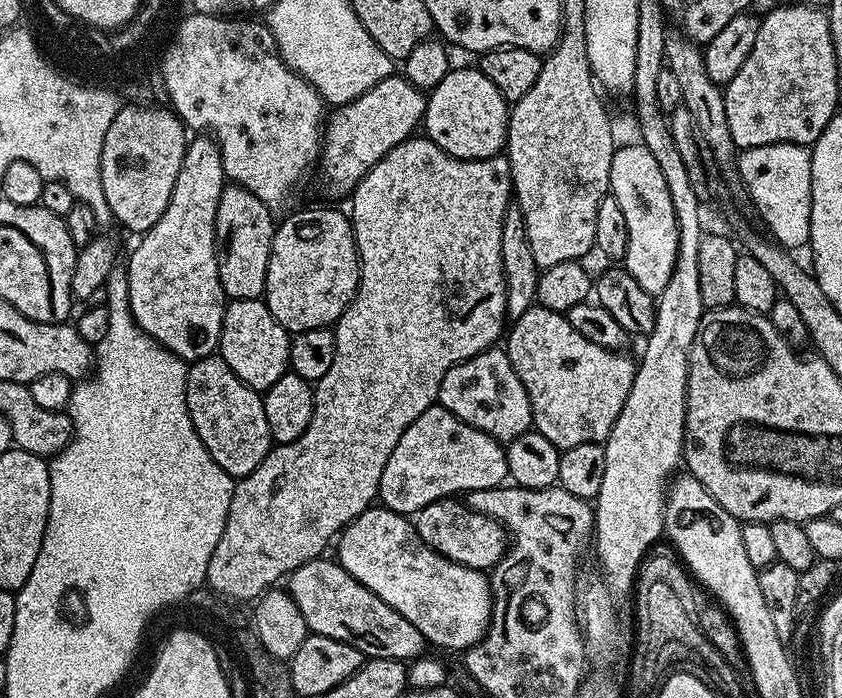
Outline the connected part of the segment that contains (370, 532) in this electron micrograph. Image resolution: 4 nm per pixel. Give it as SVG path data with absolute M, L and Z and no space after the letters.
M383 506L368 508L342 529L335 548L335 559L343 564L344 569L362 586L382 598L383 602L400 611L403 618L409 619L422 632L429 645L467 650L488 634L488 623L492 620L492 585L489 577L479 568L447 560L433 548L425 546L416 532L415 523L410 522L409 517Z

